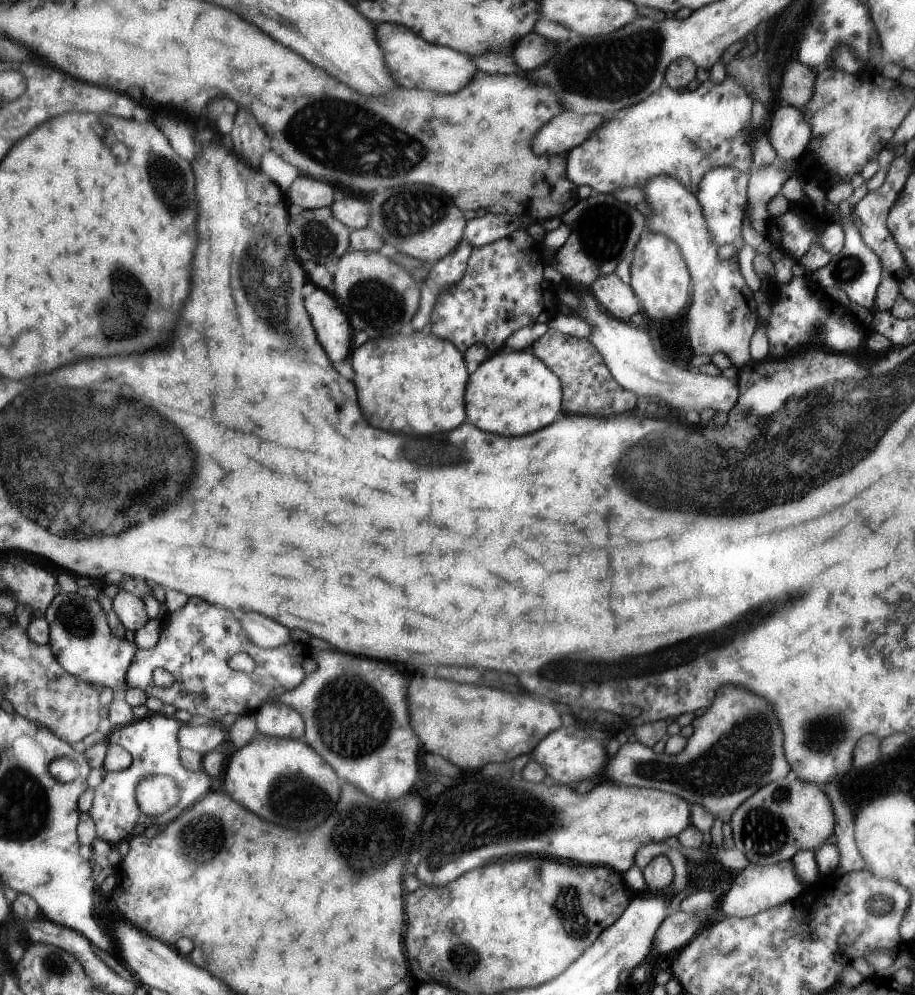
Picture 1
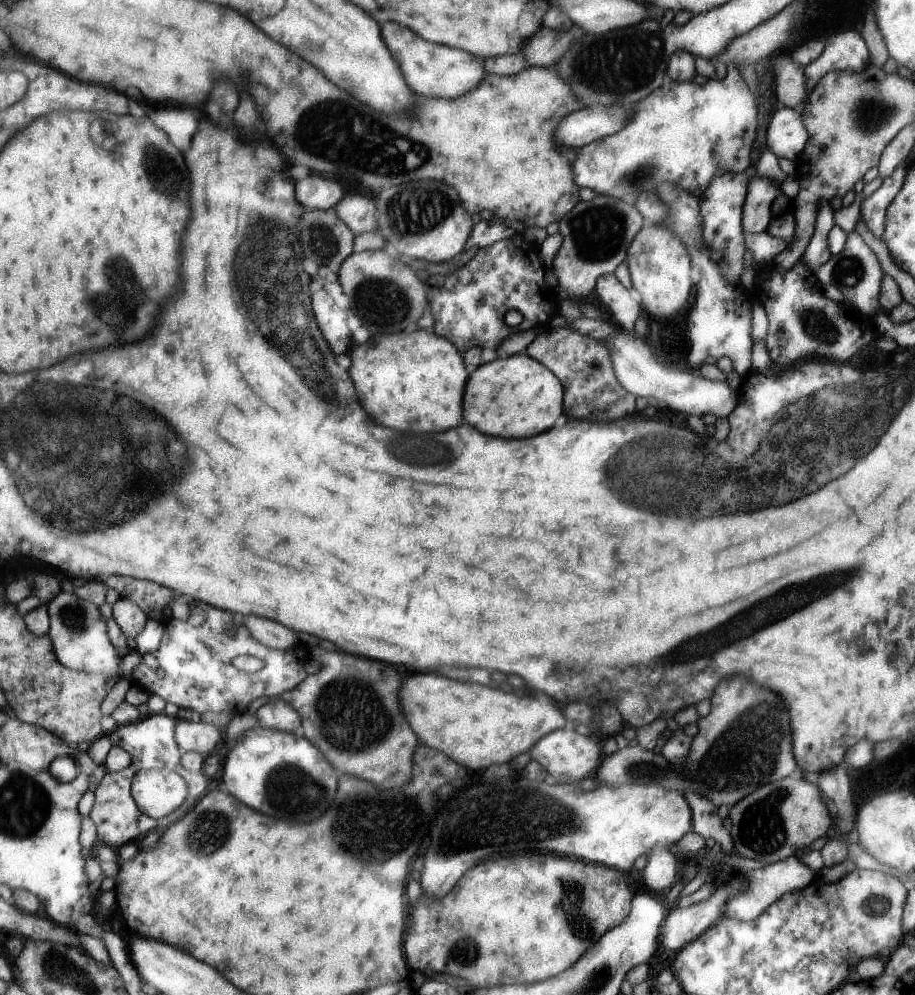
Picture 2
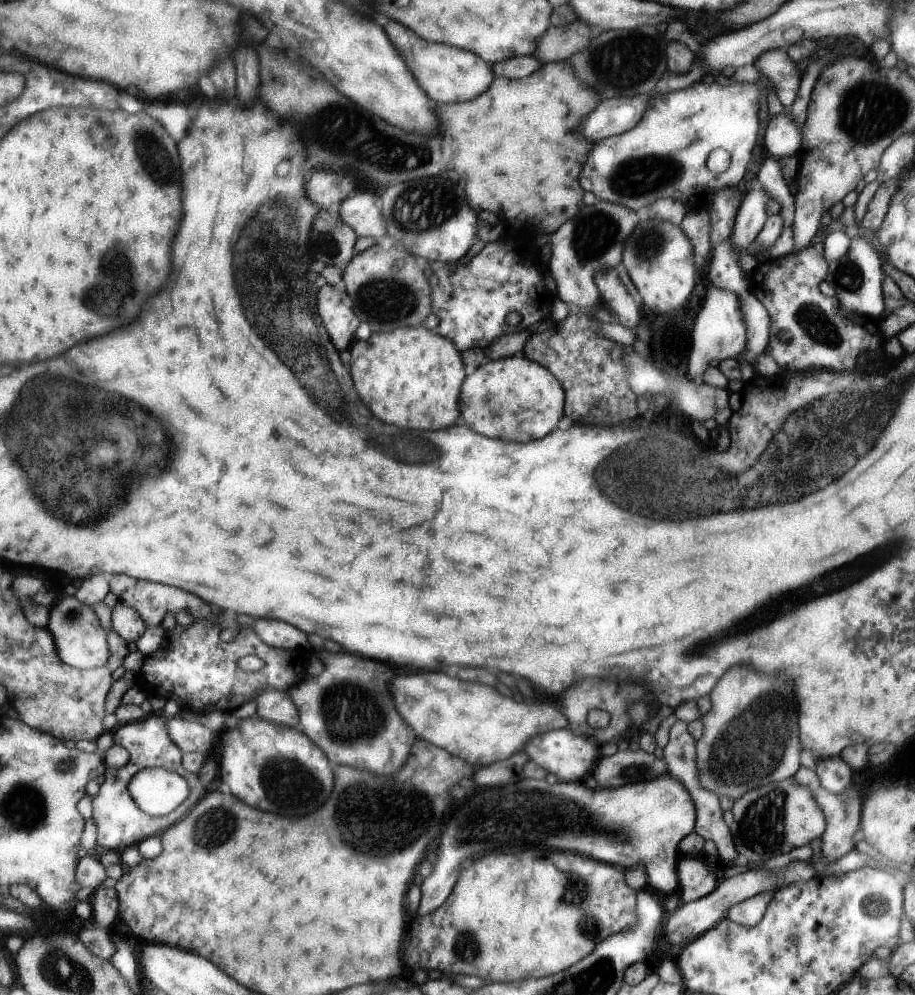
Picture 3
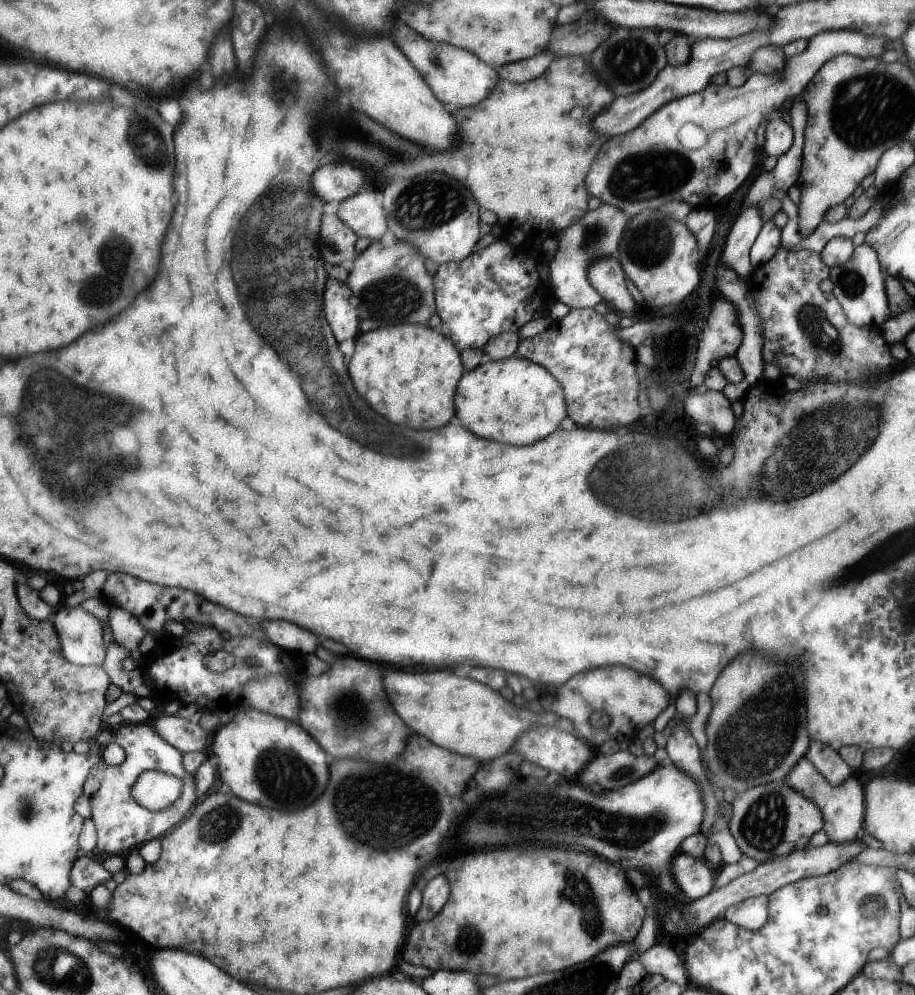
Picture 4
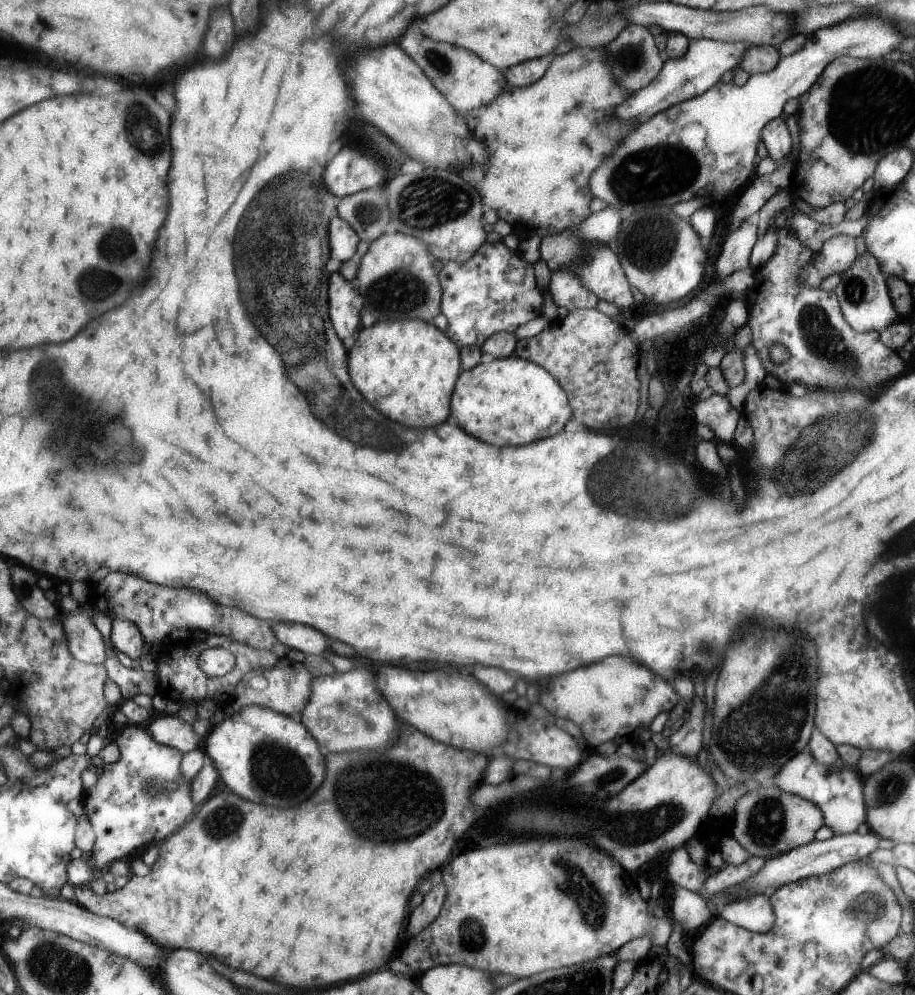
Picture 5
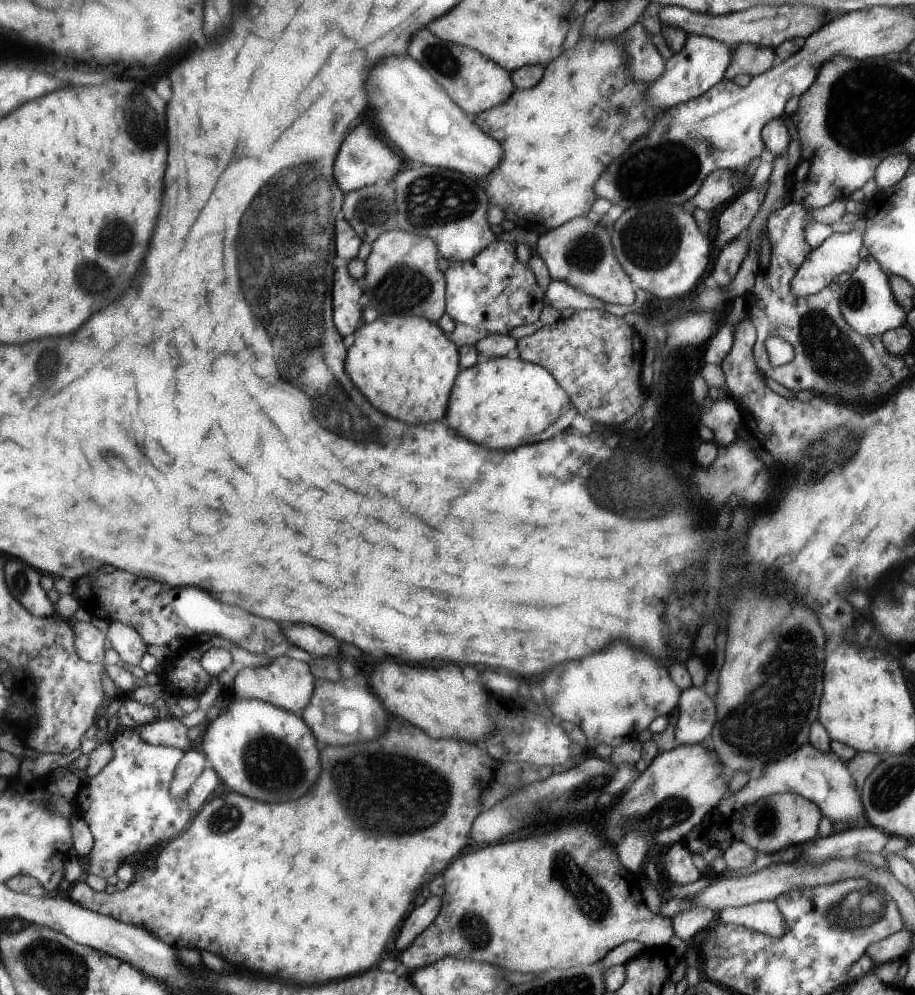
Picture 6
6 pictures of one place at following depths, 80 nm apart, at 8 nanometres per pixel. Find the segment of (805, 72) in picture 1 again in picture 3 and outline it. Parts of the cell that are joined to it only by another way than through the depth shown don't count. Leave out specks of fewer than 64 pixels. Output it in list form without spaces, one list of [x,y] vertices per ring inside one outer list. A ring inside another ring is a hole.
[[[781,49],[769,50],[768,53],[761,54],[756,61],[757,70],[771,81],[777,99],[788,109],[797,98],[802,75],[797,72],[795,62]]]

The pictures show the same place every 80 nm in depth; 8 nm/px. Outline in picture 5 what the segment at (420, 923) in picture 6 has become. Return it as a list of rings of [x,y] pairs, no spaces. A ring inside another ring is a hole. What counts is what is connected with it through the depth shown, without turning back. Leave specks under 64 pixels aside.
[[[443,882],[429,888],[422,896],[423,902],[410,912],[409,930],[406,930],[406,938],[412,938],[413,934],[420,933],[425,929],[425,926],[436,921],[443,909],[447,894],[448,890]]]

